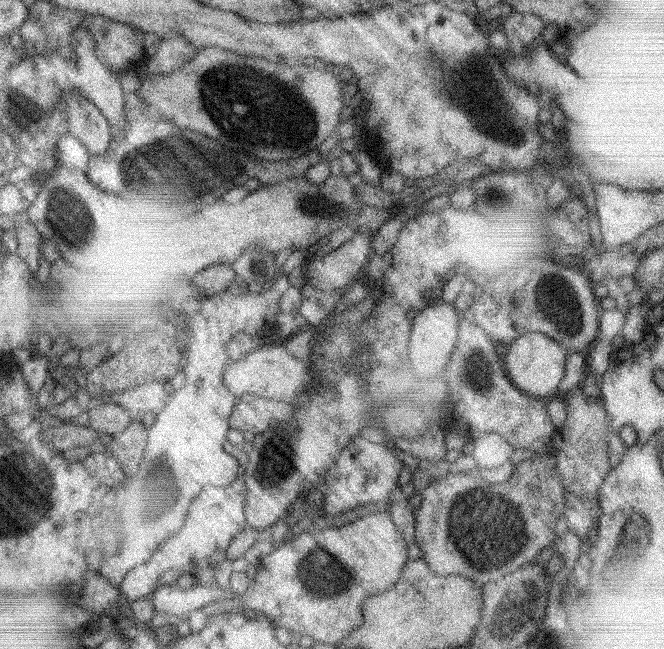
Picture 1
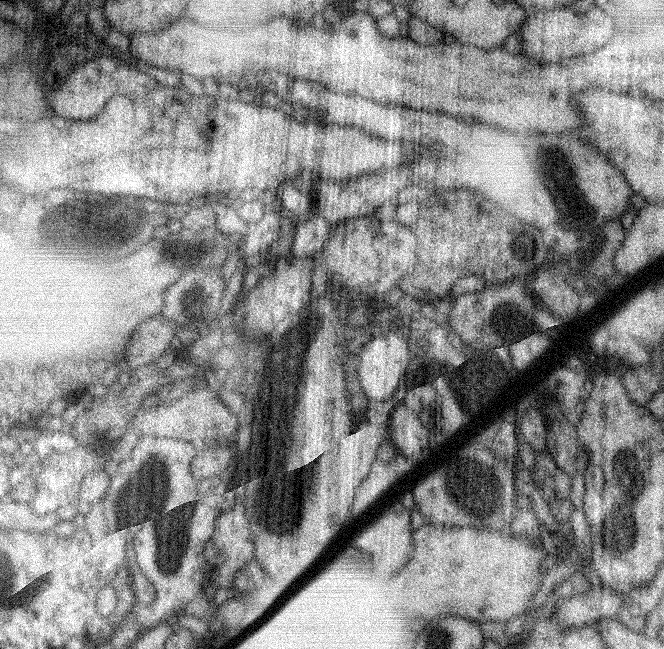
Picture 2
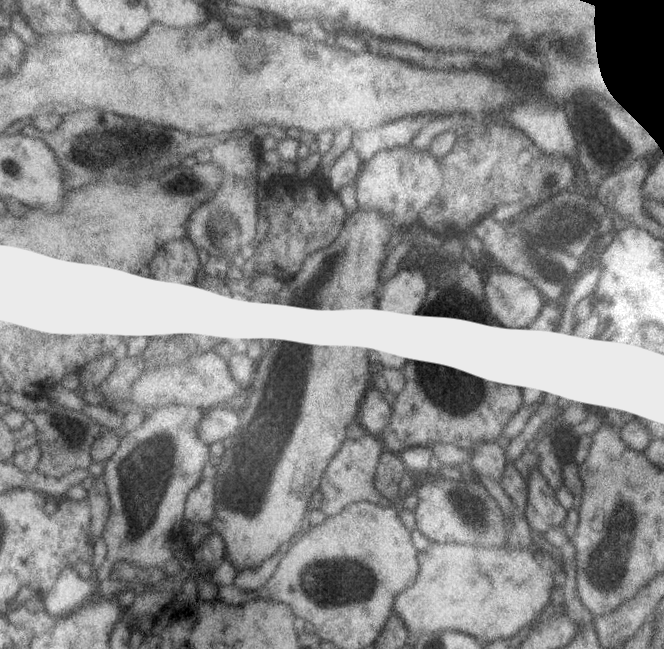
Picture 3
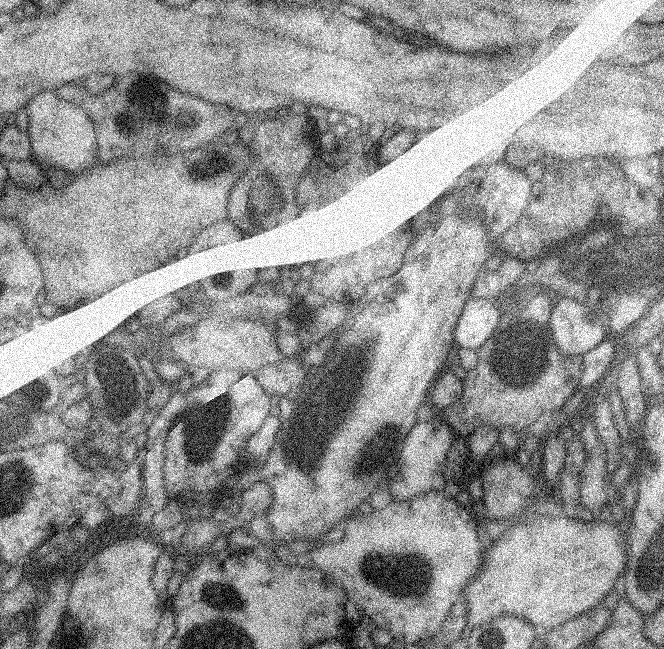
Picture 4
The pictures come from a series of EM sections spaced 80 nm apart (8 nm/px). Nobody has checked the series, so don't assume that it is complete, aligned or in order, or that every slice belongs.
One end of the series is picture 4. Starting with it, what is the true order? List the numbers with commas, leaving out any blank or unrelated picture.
4, 3, 2, 1

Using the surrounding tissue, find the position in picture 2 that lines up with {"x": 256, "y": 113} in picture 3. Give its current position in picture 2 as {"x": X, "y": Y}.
{"x": 219, "y": 179}

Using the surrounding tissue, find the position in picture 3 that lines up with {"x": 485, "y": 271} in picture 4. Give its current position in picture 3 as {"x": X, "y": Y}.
{"x": 401, "y": 248}

